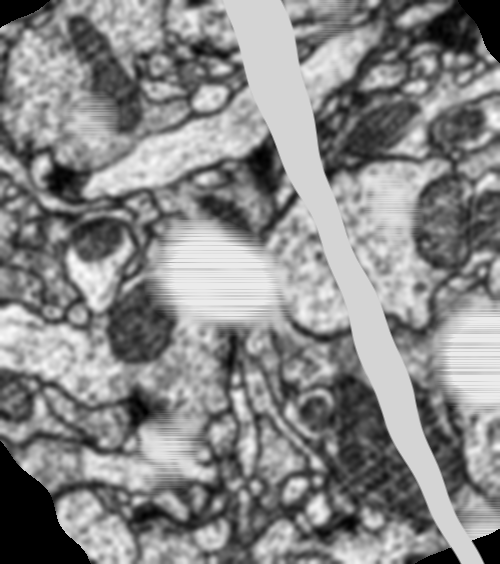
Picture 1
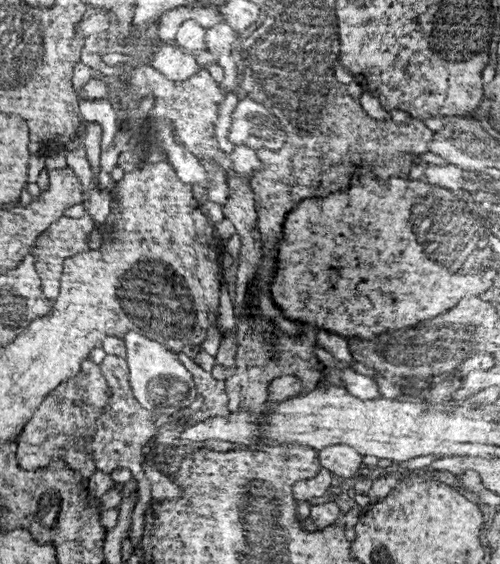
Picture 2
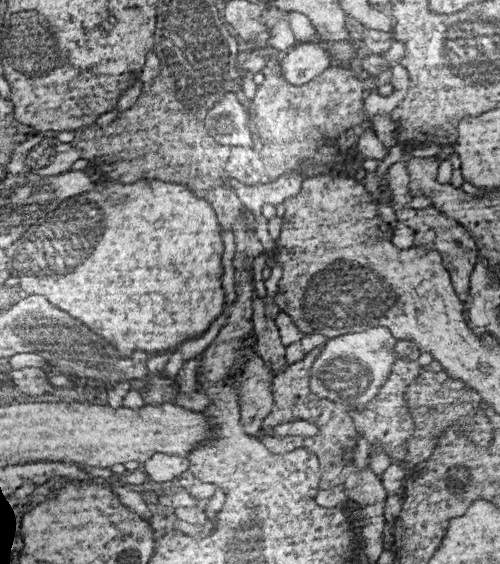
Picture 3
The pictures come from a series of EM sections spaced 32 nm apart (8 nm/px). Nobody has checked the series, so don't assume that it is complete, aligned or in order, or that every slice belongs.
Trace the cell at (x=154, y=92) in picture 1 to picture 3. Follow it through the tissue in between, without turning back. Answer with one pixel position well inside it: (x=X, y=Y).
(x=200, y=490)

